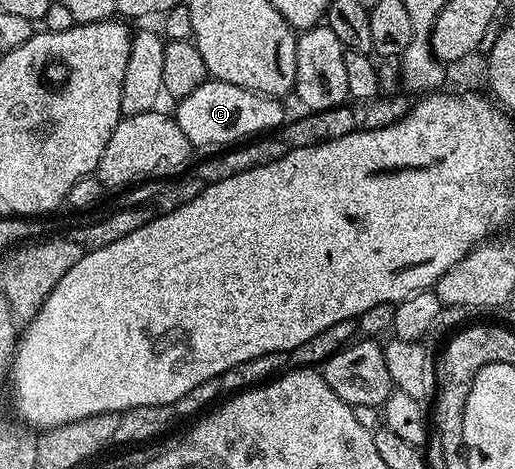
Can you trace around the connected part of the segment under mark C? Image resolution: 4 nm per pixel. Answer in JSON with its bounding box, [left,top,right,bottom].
[175,78,287,149]

